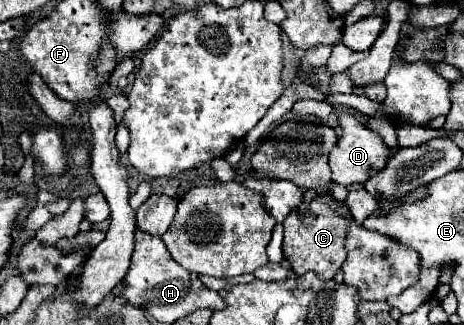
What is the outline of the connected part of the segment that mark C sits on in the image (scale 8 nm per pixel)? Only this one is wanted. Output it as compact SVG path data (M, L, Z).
M315 197L311 203L303 201L295 207L283 221L285 237L283 237L283 255L289 261L295 275L303 275L307 271L315 271L321 279L333 279L333 275L345 263L345 239L351 217L347 213L335 211L327 199Z

